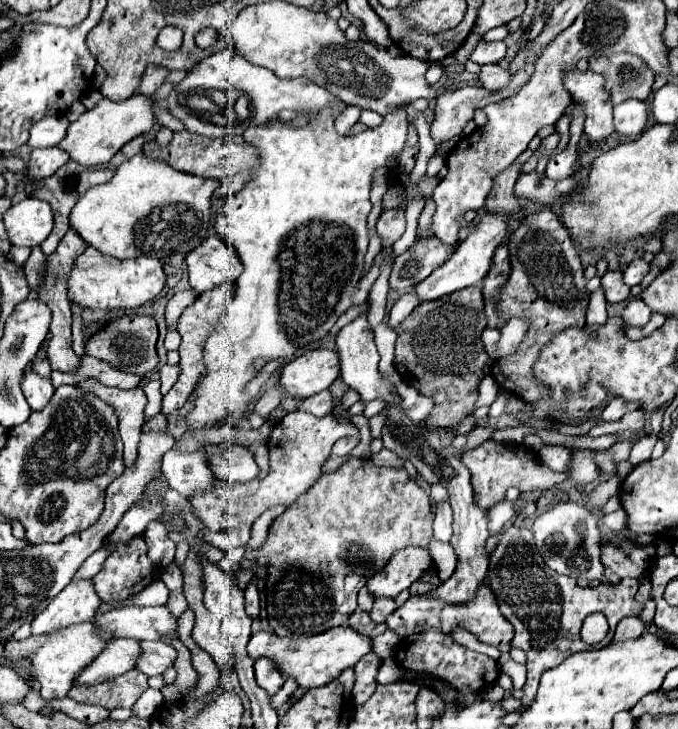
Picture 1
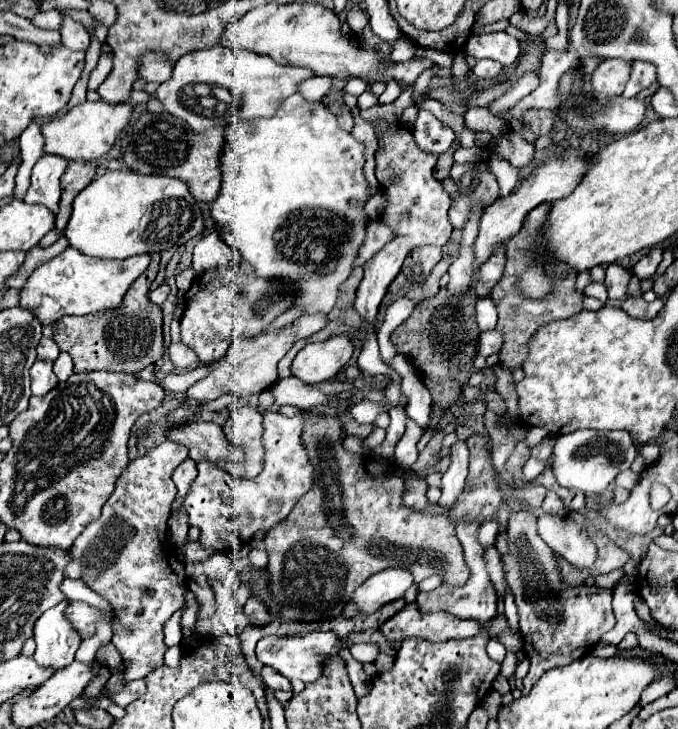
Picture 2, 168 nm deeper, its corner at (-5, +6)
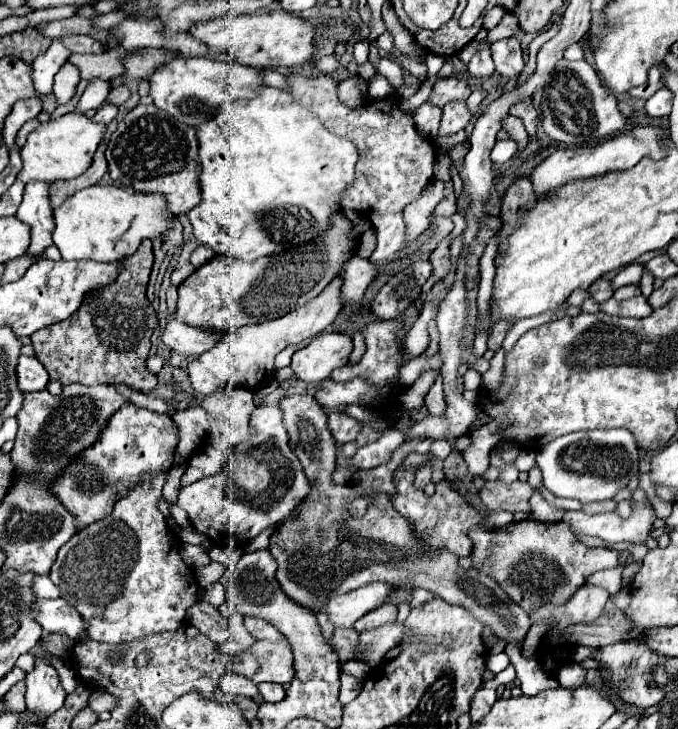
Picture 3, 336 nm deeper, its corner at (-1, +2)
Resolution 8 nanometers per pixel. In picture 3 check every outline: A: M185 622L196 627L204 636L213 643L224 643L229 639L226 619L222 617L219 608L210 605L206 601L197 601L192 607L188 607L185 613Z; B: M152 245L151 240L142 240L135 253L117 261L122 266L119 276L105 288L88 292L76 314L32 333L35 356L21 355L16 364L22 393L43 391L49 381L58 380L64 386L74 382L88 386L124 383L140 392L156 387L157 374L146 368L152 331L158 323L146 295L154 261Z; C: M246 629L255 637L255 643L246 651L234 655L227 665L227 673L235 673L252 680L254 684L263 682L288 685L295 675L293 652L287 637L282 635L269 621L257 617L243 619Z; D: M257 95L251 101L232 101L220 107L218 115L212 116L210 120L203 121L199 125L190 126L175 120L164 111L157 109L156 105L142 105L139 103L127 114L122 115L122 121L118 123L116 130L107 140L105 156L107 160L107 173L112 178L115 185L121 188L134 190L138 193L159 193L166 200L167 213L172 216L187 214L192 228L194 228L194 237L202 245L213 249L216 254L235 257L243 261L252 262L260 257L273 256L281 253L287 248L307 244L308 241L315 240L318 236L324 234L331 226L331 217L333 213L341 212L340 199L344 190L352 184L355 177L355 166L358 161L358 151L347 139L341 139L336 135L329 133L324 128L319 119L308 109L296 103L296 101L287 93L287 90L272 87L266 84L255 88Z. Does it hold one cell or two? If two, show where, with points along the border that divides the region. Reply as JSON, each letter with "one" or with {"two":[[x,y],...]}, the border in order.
{"A":"one","B":{"two":[[35,355],[43,365],[49,380]]},"C":{"two":[[286,639],[283,638],[277,641],[256,640]]},"D":{"two":[[195,126],[199,163],[200,201],[186,213]]}}

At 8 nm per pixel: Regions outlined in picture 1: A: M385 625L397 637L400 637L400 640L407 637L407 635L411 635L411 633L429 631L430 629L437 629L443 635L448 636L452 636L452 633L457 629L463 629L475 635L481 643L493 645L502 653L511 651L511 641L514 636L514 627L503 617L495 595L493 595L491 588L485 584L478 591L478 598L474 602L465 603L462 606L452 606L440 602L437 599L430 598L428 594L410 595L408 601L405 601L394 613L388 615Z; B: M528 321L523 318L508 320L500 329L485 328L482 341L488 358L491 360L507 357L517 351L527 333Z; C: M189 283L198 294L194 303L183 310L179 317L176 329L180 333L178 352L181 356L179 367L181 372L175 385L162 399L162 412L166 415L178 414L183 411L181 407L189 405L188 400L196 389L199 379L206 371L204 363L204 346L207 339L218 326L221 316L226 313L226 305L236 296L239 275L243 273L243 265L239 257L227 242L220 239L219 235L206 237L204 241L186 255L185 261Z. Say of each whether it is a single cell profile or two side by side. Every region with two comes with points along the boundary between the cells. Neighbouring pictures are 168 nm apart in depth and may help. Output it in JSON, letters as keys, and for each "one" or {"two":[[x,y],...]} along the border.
{"A":"one","B":{"two":[[500,329],[494,351],[498,357]]},"C":{"two":[[235,280],[226,280],[198,294]]}}

